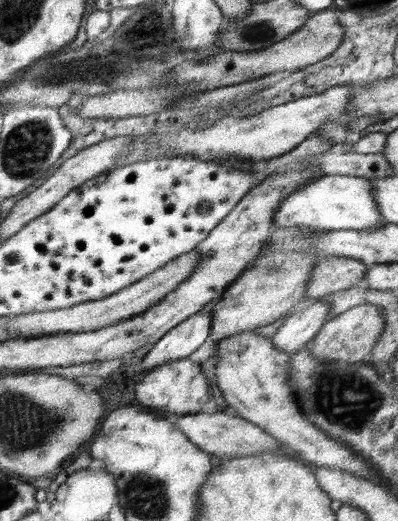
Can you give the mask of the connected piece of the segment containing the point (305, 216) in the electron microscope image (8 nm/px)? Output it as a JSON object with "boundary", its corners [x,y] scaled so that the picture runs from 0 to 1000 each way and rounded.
{"boundary":[[[814,336],[776,349],[709,386],[686,415],[696,438],[764,436],[776,440],[935,441],[957,434],[957,413],[937,378],[937,357],[915,340]]]}

